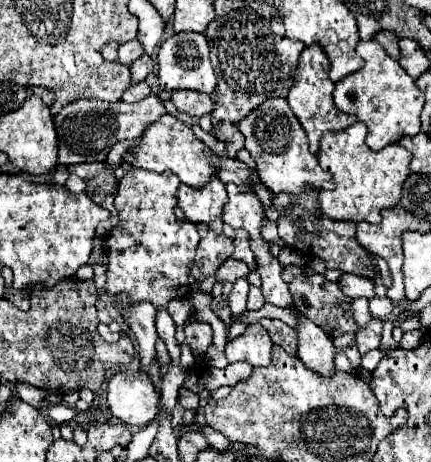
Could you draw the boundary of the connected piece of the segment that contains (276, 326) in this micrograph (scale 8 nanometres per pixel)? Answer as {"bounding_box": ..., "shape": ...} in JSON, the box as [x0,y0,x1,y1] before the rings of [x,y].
{"bounding_box":[259,319,296,355],"shape":[[[262,319],[259,323],[266,327],[266,331],[270,333],[276,345],[280,345],[286,353],[296,355],[296,331],[292,327],[288,327],[282,321],[272,321],[272,319]]]}

